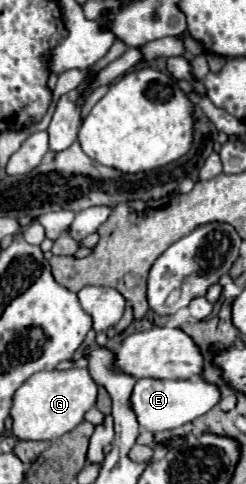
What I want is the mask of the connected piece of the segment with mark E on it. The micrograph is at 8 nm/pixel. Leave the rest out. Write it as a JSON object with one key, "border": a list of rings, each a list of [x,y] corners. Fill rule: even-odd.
{"border":[[[200,376],[190,380],[154,380],[154,378],[140,378],[130,396],[130,408],[134,410],[140,428],[148,432],[172,430],[182,424],[196,420],[198,416],[206,414],[212,406],[220,400],[220,392],[214,384],[204,382]]]}

